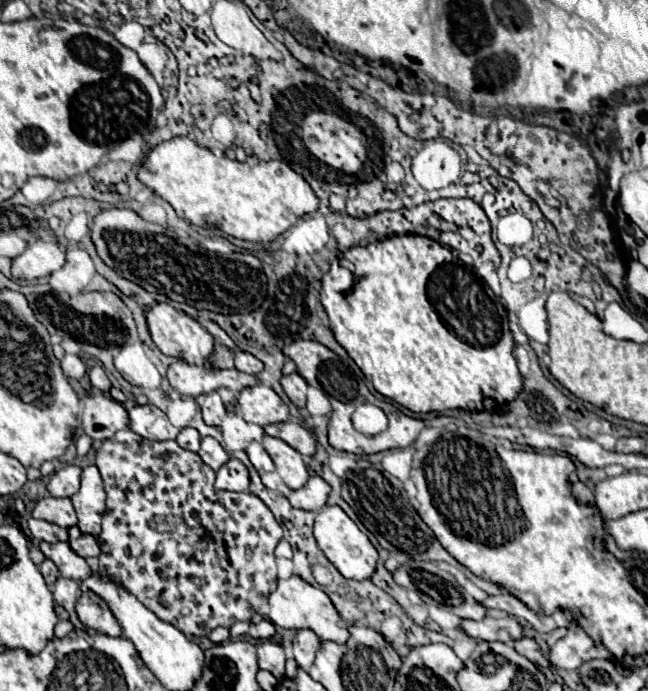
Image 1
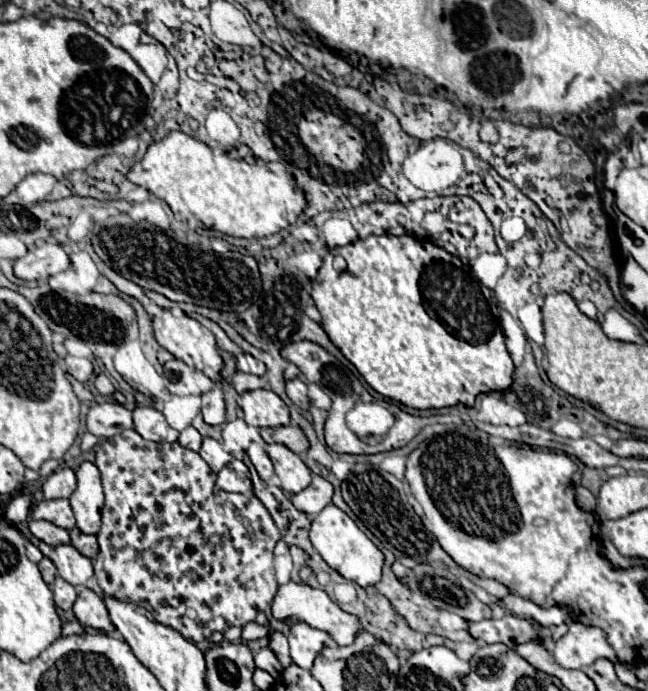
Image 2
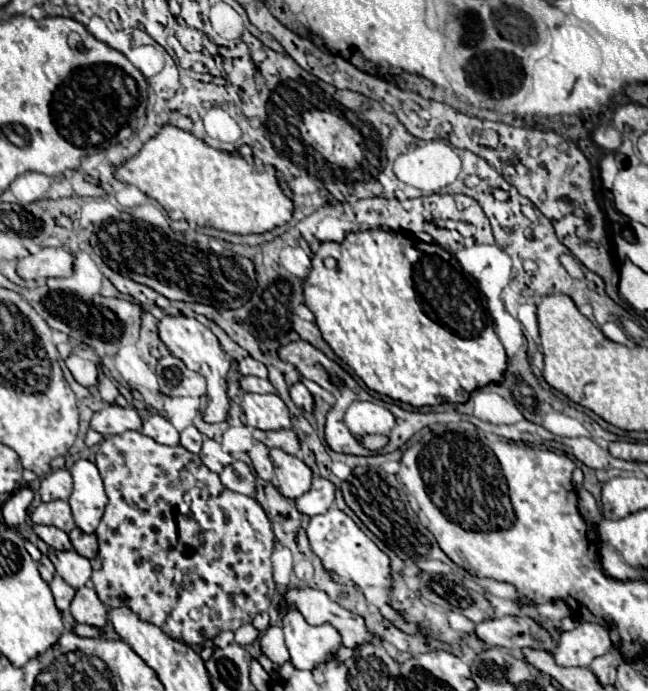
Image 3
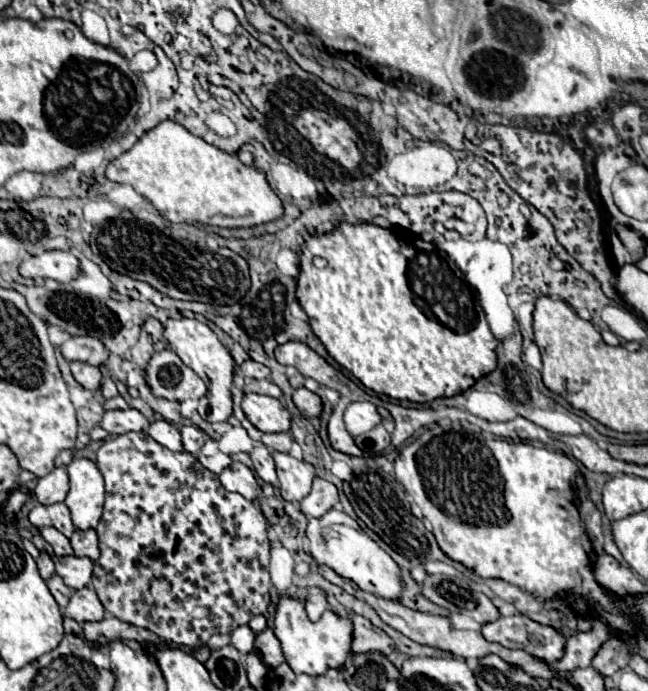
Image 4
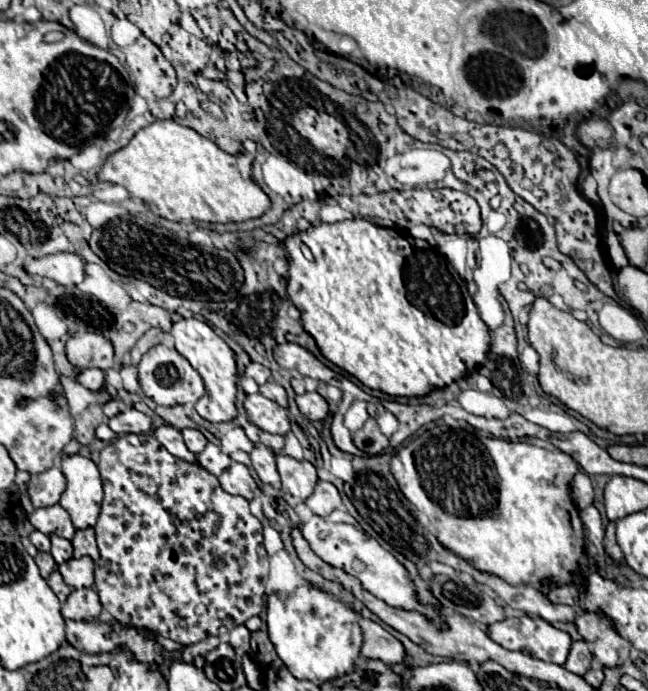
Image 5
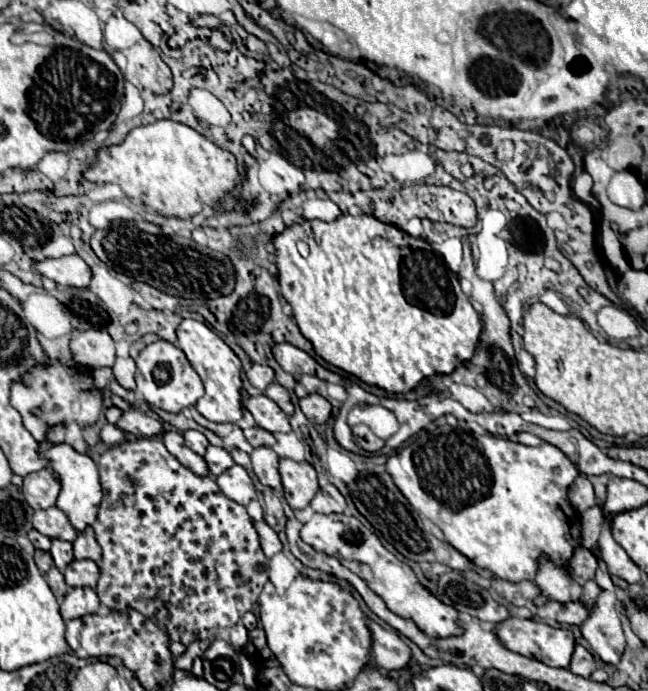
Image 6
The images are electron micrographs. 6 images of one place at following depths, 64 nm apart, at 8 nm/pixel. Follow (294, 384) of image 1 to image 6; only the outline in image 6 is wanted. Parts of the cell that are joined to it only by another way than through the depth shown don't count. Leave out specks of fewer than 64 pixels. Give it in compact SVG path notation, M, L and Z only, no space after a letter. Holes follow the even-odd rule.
M308 394L308 396L300 398L300 408L306 414L306 418L314 424L324 424L332 412L330 402L326 398L322 398L320 394Z

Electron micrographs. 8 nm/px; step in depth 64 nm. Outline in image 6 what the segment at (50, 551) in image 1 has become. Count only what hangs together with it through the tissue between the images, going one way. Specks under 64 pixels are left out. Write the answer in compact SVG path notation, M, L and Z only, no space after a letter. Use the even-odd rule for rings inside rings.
M72 560L72 564L68 564L68 568L64 568L62 574L66 578L66 584L72 588L76 586L96 588L98 566L92 560Z

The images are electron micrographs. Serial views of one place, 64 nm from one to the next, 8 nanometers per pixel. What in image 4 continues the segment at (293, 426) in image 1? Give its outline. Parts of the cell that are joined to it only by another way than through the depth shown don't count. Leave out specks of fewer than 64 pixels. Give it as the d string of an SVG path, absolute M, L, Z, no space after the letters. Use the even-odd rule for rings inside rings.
M244 418L244 428L248 430L248 434L250 434L250 438L252 440L260 440L264 446L268 446L268 448L272 448L272 450L278 450L278 452L290 452L290 448L292 448L292 442L294 442L294 438L292 438L292 434L290 432L278 432L278 434L264 434L264 432L260 432L258 428L254 428L246 418Z

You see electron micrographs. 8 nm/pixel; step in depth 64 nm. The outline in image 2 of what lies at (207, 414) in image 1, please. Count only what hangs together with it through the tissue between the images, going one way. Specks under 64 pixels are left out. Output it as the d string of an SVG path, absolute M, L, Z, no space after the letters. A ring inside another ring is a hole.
M216 384L216 388L212 392L206 392L202 396L202 400L204 400L204 404L202 404L204 422L206 424L222 424L226 420L226 408L224 408L220 384Z

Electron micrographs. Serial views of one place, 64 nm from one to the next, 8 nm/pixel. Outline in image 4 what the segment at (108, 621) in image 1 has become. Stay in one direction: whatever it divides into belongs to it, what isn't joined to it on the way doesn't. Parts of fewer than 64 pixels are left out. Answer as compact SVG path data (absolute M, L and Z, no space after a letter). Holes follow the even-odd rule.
M86 586L74 592L72 600L68 602L64 614L74 618L76 622L100 622L104 618L104 606L100 604L94 588Z

